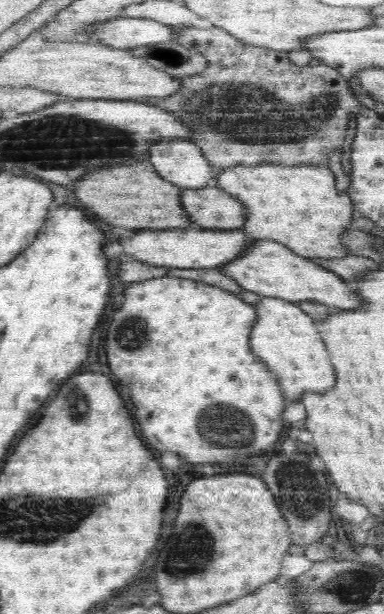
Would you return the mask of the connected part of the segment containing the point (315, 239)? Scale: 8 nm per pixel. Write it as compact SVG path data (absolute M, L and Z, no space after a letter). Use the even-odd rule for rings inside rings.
M271 163L257 167L239 165L221 170L212 185L239 197L250 210L246 224L240 228L250 237L259 241L277 241L305 258L341 260L351 257L343 246L342 236L345 229L351 228L355 216L354 201L348 191L339 192L335 174L327 167Z

